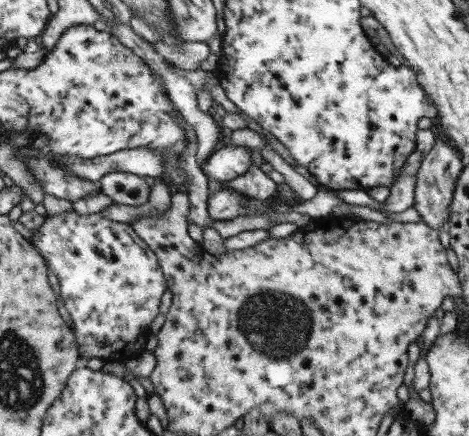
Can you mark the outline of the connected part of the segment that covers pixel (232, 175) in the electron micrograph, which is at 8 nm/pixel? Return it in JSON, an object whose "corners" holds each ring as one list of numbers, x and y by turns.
{"corners":[[234,145,213,152,202,171,208,180,227,182,245,174,251,168,251,164,250,150]]}

